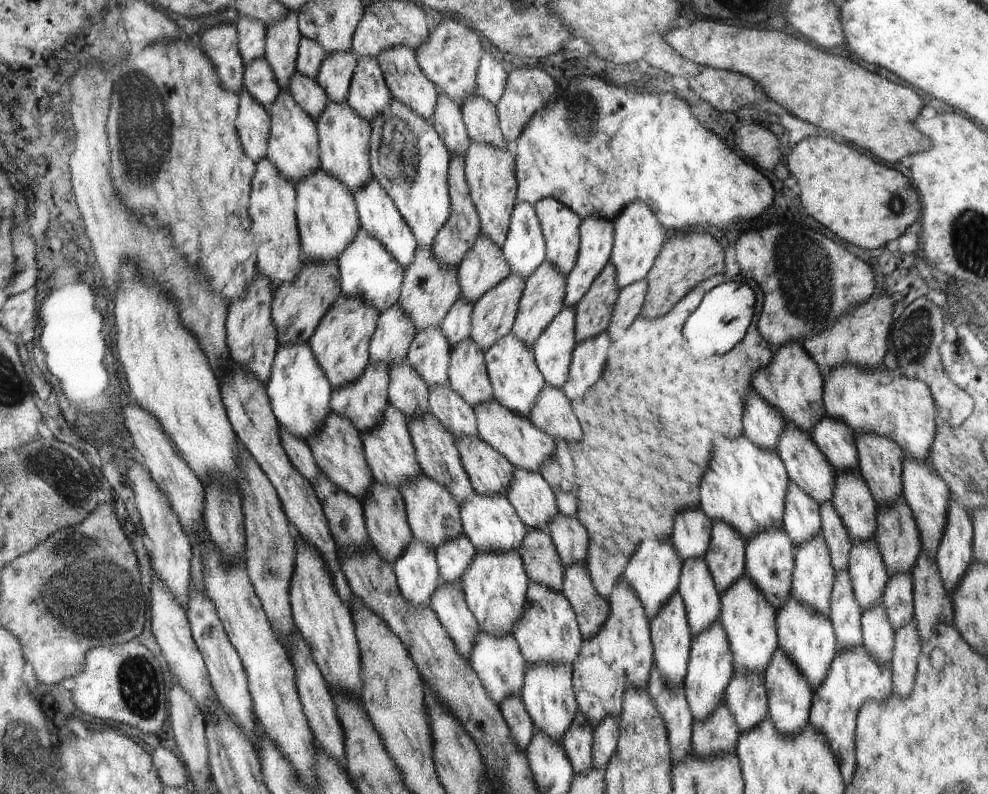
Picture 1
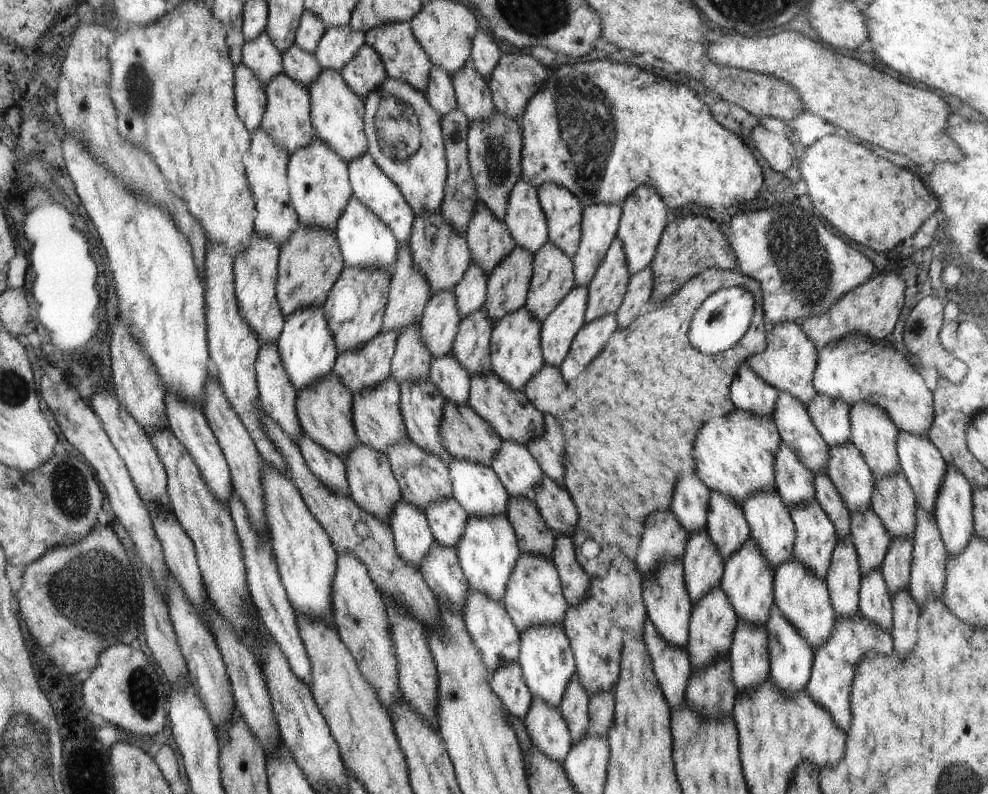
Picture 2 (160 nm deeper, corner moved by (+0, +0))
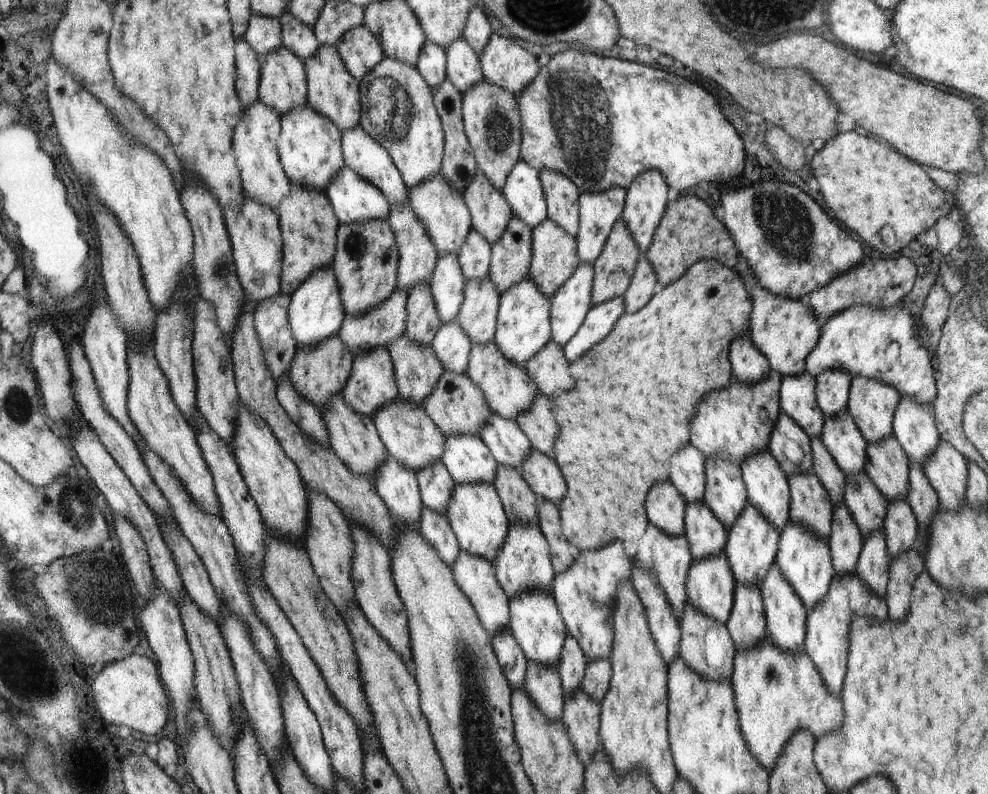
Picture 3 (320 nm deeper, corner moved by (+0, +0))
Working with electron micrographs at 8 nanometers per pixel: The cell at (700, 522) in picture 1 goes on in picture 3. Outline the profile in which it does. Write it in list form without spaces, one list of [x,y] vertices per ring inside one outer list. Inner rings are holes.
[[[688,444],[676,460],[672,460],[672,482],[688,503],[704,499],[704,453],[693,444]]]

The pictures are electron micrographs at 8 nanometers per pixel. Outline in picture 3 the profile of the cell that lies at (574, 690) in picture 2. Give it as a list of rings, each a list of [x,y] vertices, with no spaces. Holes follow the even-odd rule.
[[[567,632],[560,660],[557,662],[557,671],[561,678],[565,698],[569,697],[576,689],[580,689],[587,661],[578,641]]]

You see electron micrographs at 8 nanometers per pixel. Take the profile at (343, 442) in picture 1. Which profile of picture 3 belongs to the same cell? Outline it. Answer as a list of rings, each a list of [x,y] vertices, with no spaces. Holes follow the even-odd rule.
[[[338,332],[338,335],[334,335],[326,343],[318,343],[315,347],[298,347],[291,358],[288,375],[294,388],[323,412],[323,408],[346,388],[352,376],[353,364],[353,352],[344,344]]]

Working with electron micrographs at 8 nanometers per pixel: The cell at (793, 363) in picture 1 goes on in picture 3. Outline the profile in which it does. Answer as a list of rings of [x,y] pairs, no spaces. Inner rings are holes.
[[[740,257],[737,264],[736,271],[744,278],[745,284],[748,286],[748,290],[751,293],[752,312],[750,316],[750,336],[751,339],[757,344],[757,347],[767,356],[769,367],[771,370],[778,371],[781,376],[784,375],[797,375],[804,373],[806,370],[807,356],[816,348],[819,339],[822,336],[822,321],[820,316],[816,316],[816,313],[812,312],[810,306],[805,303],[804,299],[793,299],[792,297],[783,297],[773,292],[770,292],[767,288],[756,283],[754,276],[751,274],[751,268],[749,264]]]

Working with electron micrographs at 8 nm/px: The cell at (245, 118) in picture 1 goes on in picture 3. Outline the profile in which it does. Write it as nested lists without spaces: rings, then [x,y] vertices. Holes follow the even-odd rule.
[[[243,36],[236,40],[235,65],[237,70],[236,94],[241,100],[243,108],[247,108],[259,98],[262,61]]]

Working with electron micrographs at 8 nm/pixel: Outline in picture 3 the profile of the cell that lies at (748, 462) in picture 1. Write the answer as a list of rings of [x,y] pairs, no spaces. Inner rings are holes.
[[[771,370],[757,383],[743,383],[732,378],[724,392],[712,392],[712,396],[700,404],[696,420],[692,420],[692,444],[704,456],[726,455],[741,464],[752,455],[766,450],[782,412],[779,407],[781,378],[778,371]]]

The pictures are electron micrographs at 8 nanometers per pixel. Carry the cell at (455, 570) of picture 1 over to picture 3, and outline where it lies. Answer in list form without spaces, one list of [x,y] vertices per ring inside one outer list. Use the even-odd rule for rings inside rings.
[[[440,461],[434,466],[424,467],[416,476],[423,504],[445,514],[455,488],[455,480],[447,471],[445,464]]]

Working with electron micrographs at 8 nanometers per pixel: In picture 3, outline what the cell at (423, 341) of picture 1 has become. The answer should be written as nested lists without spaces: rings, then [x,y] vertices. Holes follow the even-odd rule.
[[[453,252],[439,255],[429,282],[442,323],[454,321],[463,301],[466,283],[459,256]]]

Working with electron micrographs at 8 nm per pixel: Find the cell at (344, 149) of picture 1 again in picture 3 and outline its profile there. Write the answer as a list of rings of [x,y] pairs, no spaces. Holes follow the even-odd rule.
[[[319,45],[317,53],[306,62],[306,73],[308,102],[313,109],[327,116],[341,131],[360,126],[362,116],[360,82],[348,72],[347,65],[340,58],[334,45]]]

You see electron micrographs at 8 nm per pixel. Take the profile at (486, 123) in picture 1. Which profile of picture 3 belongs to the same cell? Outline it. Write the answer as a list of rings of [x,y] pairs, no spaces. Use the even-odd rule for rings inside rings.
[[[463,36],[445,48],[445,57],[447,77],[461,93],[484,79],[479,56]]]

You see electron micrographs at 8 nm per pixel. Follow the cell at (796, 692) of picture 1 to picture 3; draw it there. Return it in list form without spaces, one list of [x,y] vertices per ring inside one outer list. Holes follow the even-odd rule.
[[[774,562],[764,575],[759,586],[763,598],[764,612],[767,622],[767,634],[770,640],[784,652],[797,653],[803,650],[806,630],[807,610],[802,599],[795,593],[794,587],[783,577],[780,567]]]

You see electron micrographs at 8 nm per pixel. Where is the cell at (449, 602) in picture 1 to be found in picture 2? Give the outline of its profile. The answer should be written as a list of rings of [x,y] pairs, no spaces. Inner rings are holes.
[[[435,542],[421,564],[424,580],[436,598],[454,603],[463,612],[469,584],[460,568],[457,550]]]

